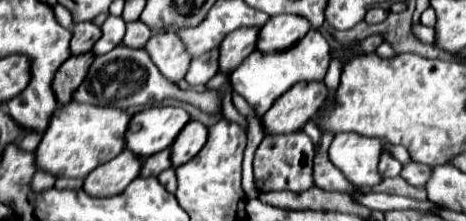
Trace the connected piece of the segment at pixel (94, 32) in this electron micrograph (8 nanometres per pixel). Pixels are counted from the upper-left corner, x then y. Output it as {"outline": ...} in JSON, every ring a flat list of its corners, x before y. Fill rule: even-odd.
{"outline":[[75,23,73,25,73,39,71,39,71,55,83,55,91,51,93,43,101,37,101,29,93,23]]}

